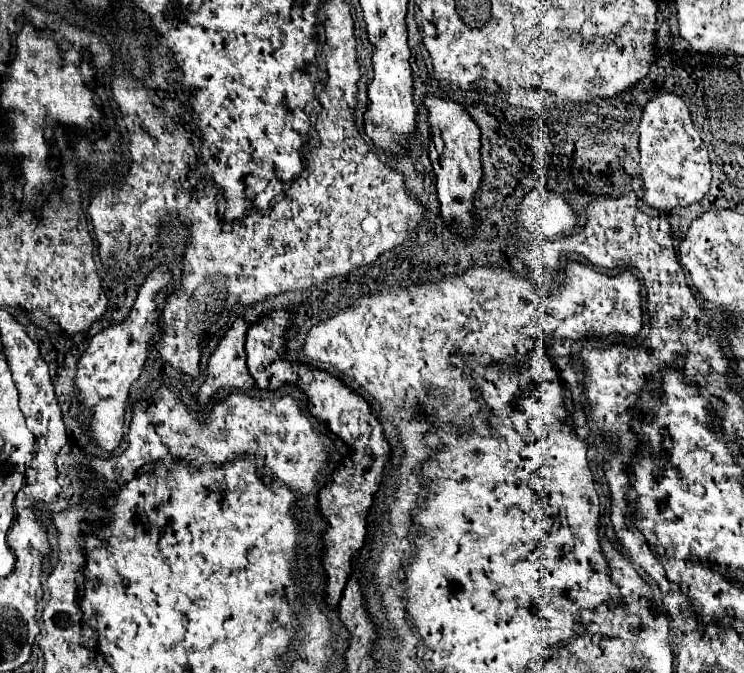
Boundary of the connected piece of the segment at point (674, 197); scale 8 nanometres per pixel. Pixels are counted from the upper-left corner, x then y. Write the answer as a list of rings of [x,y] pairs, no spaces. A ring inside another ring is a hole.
[[[673,93],[651,99],[639,122],[639,134],[639,179],[645,189],[641,201],[653,209],[675,209],[701,201],[711,185],[711,163],[691,123],[687,103]]]

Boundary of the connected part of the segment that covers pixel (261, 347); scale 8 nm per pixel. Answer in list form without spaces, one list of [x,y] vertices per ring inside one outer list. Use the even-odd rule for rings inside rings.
[[[275,311],[269,317],[261,317],[247,331],[247,343],[245,343],[247,367],[249,367],[249,373],[255,379],[255,385],[259,389],[273,391],[273,389],[279,389],[281,385],[287,383],[287,361],[281,359],[279,347],[283,347],[283,343],[285,343],[285,331],[287,331],[289,323],[291,323],[291,317],[285,311]]]

